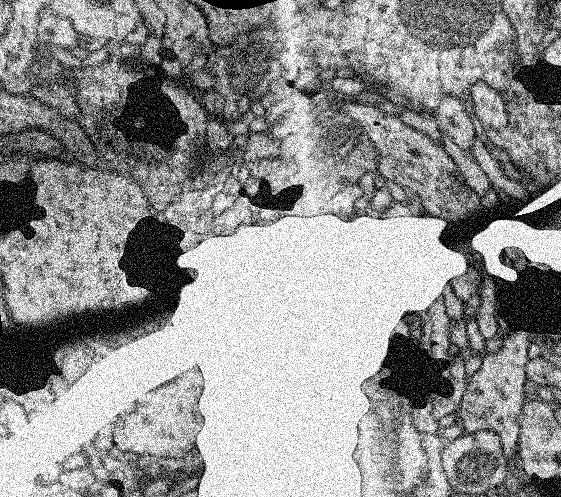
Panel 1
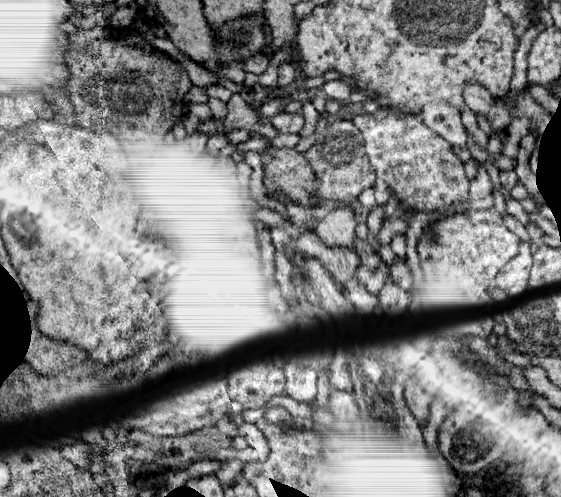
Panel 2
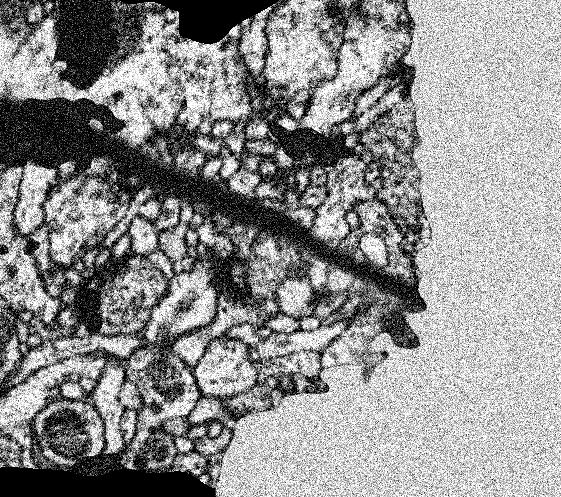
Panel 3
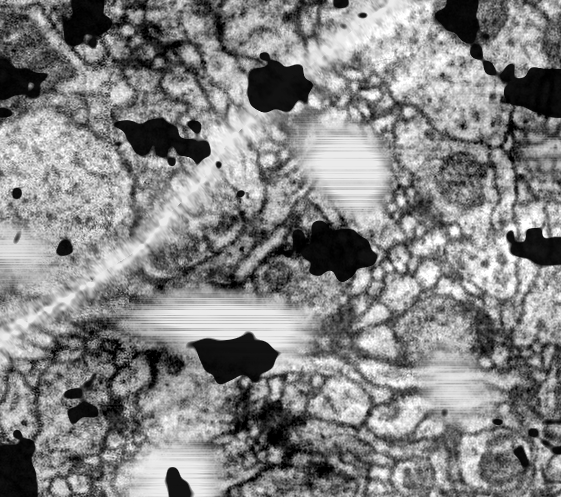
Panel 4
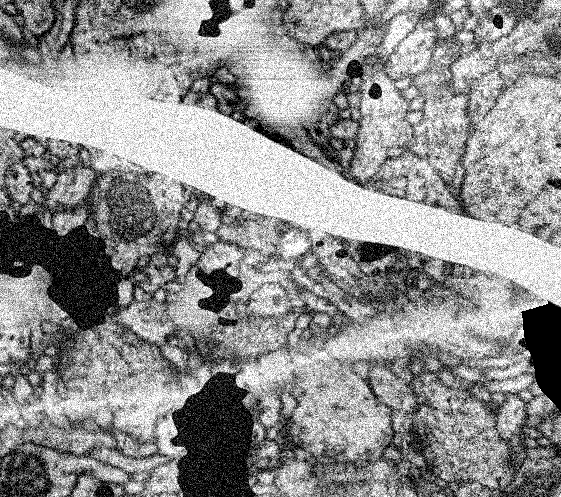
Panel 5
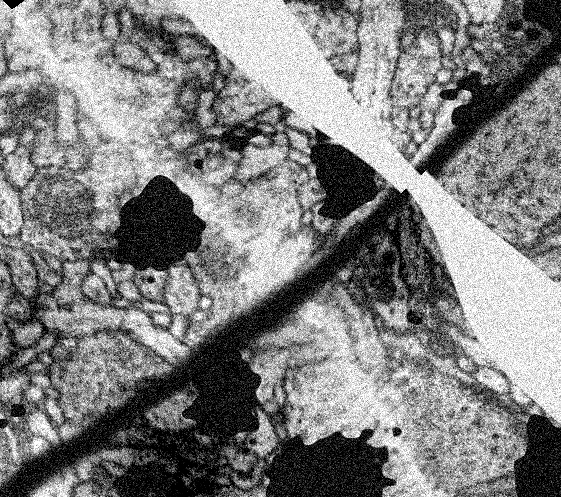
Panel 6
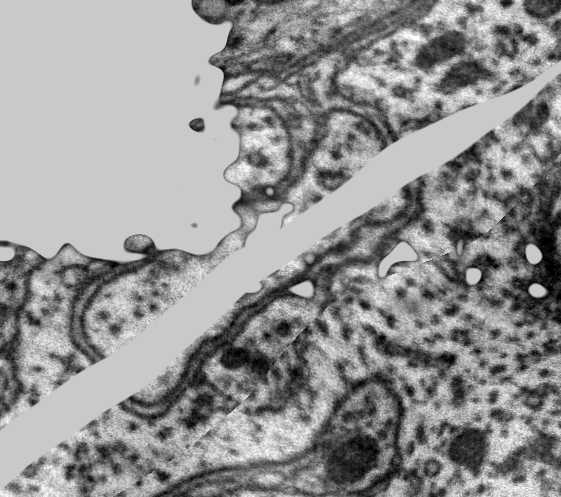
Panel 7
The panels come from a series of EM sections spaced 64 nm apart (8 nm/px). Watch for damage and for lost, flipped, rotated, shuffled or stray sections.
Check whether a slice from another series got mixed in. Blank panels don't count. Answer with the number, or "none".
7

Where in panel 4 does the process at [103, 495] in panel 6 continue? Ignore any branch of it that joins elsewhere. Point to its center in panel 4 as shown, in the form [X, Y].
[384, 496]

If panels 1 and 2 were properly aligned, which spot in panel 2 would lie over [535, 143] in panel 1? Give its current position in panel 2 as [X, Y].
[513, 116]

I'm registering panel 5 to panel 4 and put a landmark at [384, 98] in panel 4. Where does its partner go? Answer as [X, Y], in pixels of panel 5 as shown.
[229, 73]

